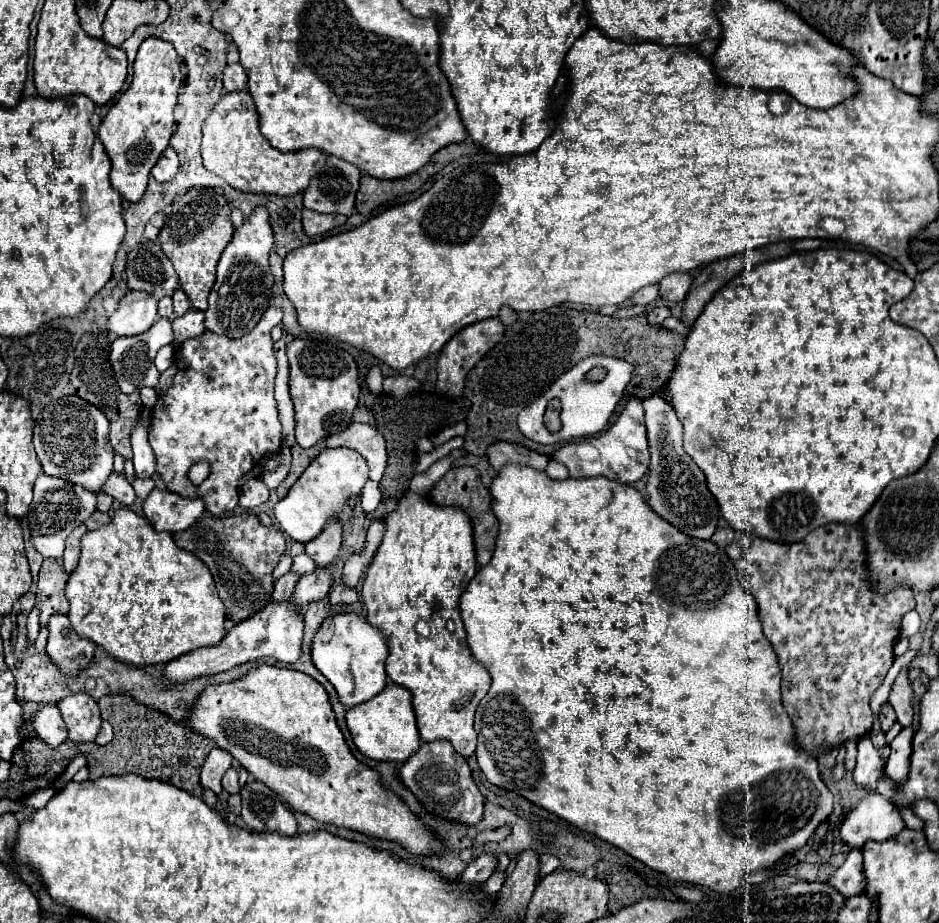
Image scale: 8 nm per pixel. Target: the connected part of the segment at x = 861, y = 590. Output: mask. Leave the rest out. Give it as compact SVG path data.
M858 524L820 526L804 542L780 544L740 534L744 556L736 564L740 582L758 604L758 616L764 636L772 644L782 668L782 704L792 720L796 740L802 750L820 756L824 750L844 746L844 742L862 738L872 730L870 696L884 682L894 662L894 642L900 636L900 620L916 602L908 586L898 586L889 594L876 594L871 588L866 566L864 530Z

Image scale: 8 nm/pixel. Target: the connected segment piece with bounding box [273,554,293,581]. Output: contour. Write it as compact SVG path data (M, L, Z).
M283 554L280 561L273 571L273 578L276 581L280 576L290 571L293 559L288 554Z

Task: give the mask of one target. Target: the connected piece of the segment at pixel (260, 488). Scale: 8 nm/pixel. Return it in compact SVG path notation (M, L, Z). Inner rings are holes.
M258 478L246 480L240 488L240 506L242 508L256 508L268 500L268 494L270 494L270 490L262 480L258 480Z

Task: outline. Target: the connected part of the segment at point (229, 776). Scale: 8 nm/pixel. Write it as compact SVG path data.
M228 768L228 772L222 778L222 786L226 792L230 794L238 794L240 792L240 784L238 784L238 770L236 768Z

